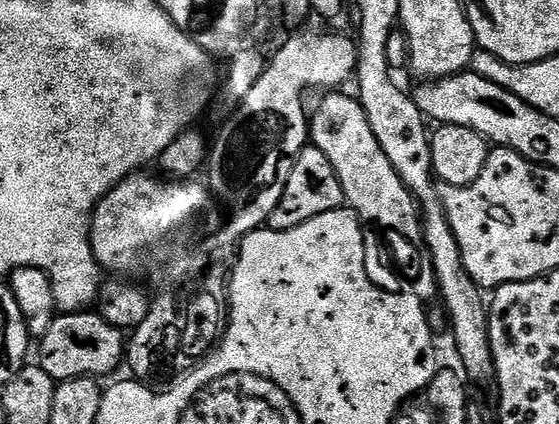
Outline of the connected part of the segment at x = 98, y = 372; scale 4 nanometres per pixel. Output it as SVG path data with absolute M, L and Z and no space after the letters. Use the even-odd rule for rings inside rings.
M97 311L81 313L62 313L55 316L54 322L36 345L36 364L55 381L61 383L77 377L102 379L118 364L123 364L127 338L123 330L112 327ZM38 353L38 357L37 357Z

